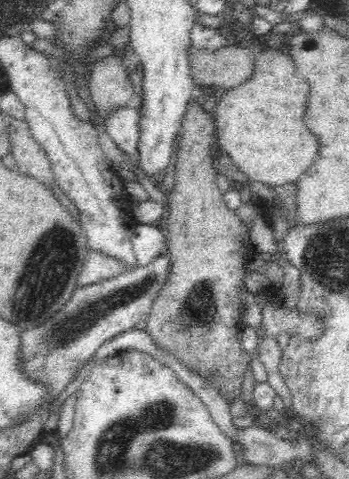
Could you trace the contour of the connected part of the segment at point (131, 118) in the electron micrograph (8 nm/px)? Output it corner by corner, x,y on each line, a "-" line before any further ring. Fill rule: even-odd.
130,104
114,108
108,114
104,124
107,133
113,138
114,144
136,159
139,137
139,114
136,109

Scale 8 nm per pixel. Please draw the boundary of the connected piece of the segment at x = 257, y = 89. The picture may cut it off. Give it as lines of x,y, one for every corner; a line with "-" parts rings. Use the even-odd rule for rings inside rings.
264,50
252,53
252,57
252,76
234,88
218,92
216,107
212,111
215,122
215,149
228,154
237,168
247,174
250,180
260,181
268,186
284,186
288,182
297,182
318,154
318,140
314,134
310,134
302,120
304,108
308,104
308,84
296,74
292,58
282,54
280,50

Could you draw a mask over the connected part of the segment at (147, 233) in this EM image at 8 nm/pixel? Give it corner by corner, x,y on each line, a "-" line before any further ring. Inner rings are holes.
136,221
132,228
131,240
136,253
136,267
148,266
166,253
167,241
160,227
155,224
143,224

